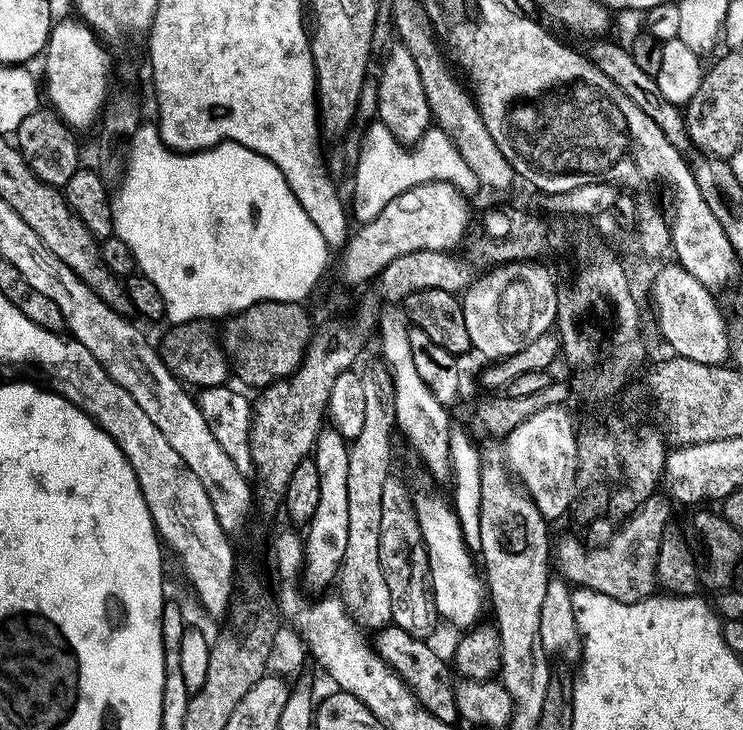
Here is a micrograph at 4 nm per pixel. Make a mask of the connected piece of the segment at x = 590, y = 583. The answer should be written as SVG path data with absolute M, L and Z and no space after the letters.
M655 492L646 499L641 507L627 517L612 536L612 546L594 546L590 549L572 534L559 538L554 548L554 562L558 564L559 576L567 583L586 587L618 602L633 604L653 595L657 587L656 560L660 542L667 528L666 524L674 508L671 499L663 492Z

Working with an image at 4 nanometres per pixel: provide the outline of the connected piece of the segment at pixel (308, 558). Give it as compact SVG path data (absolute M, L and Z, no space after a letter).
M331 426L321 427L314 459L318 466L318 510L314 510L314 518L306 526L306 539L303 541L304 562L303 571L308 571L308 580L312 584L324 584L337 579L340 563L346 554L346 534L350 526L350 510L348 509L348 461L349 445L343 436Z

